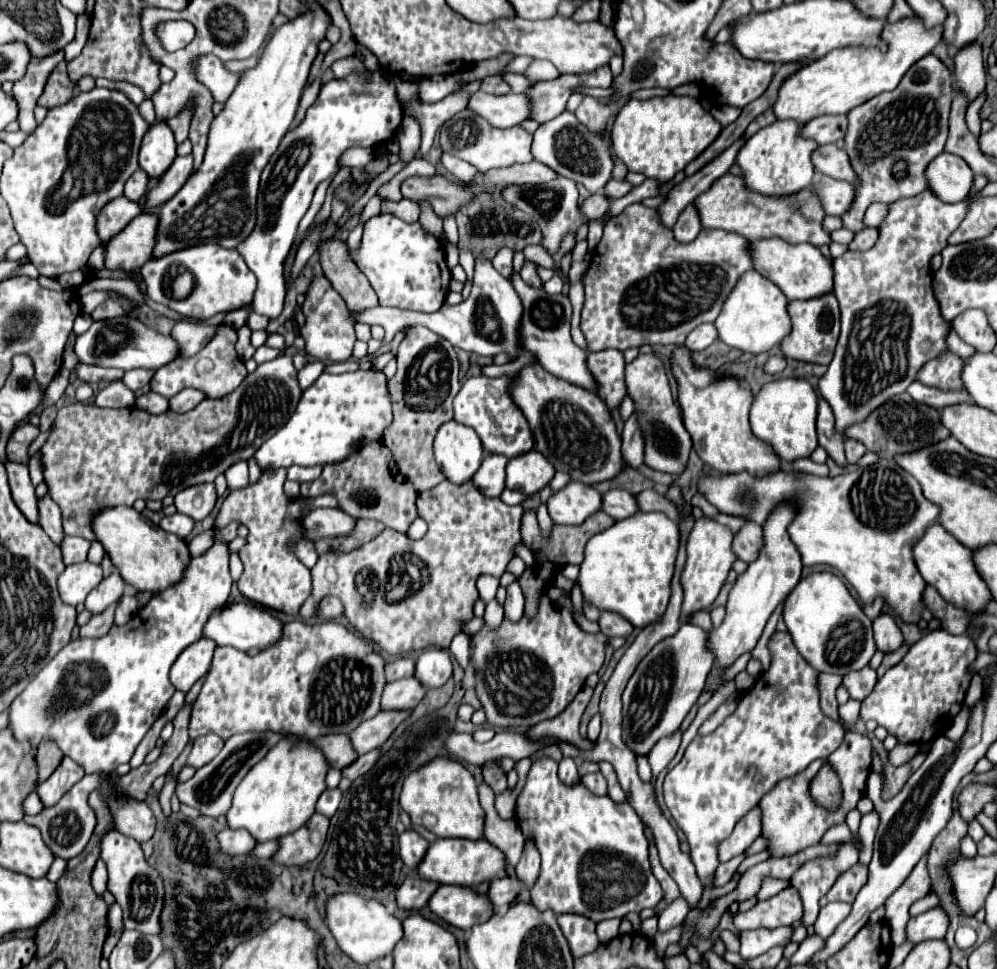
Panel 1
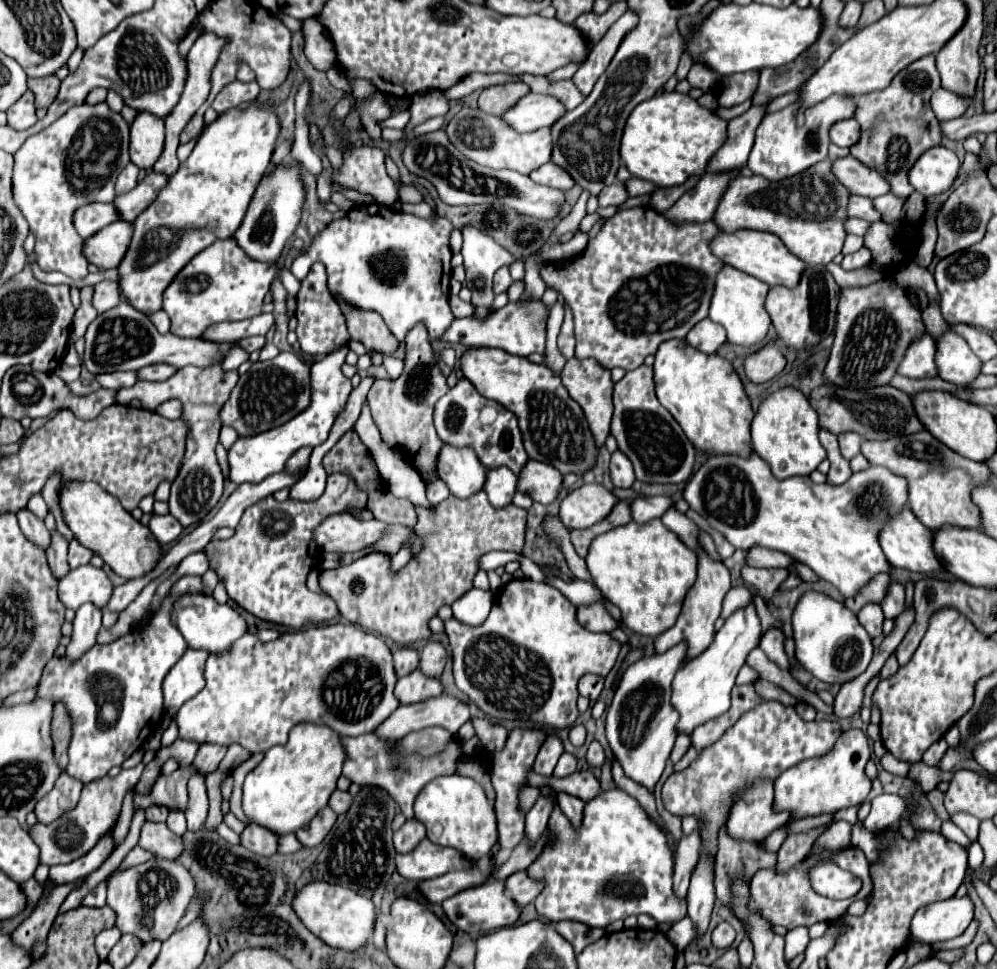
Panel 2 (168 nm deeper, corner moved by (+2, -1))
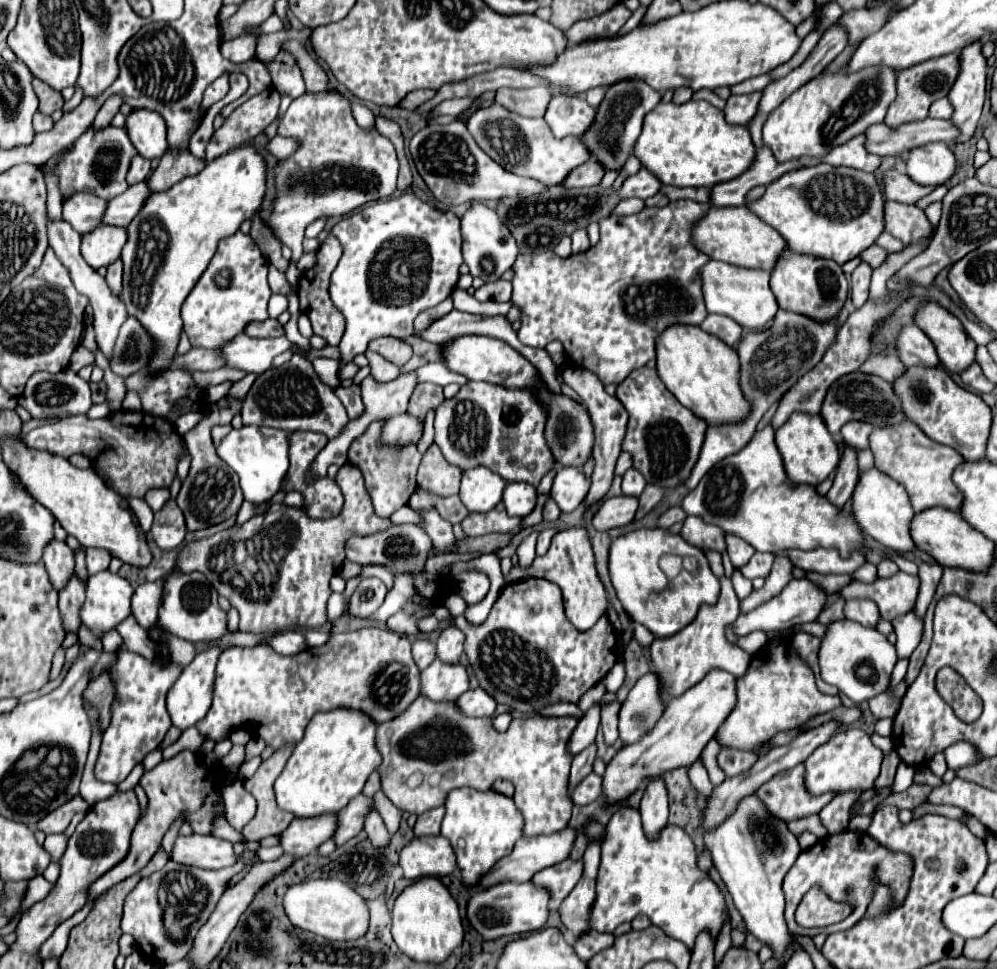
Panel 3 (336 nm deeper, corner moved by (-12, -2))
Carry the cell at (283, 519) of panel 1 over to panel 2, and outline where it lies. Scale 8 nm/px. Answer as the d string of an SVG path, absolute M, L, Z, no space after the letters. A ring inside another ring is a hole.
M328 475L326 491L314 501L288 499L280 503L268 495L264 501L258 501L244 511L234 537L226 541L214 539L206 545L210 567L218 571L220 579L226 579L228 595L240 607L264 621L272 621L290 629L302 629L312 621L326 623L336 619L340 611L336 609L332 597L312 593L306 587L308 571L318 565L318 547L312 539L312 531L330 513L364 505L366 493L360 491L346 475ZM264 519L268 519L270 525L264 525ZM268 527L276 529L276 533L270 535Z

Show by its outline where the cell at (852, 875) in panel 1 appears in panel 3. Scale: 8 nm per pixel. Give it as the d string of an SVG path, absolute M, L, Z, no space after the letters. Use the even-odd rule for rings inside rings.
M844 830L840 834L830 834L822 840L818 840L812 848L800 852L798 860L794 862L794 866L790 868L790 872L784 878L784 894L786 894L786 926L790 930L790 934L796 936L816 936L820 932L832 934L838 930L848 930L850 926L854 926L854 922L862 920L866 914L866 906L870 900L870 884L872 884L872 872L878 872L878 878L884 886L888 886L890 890L894 890L894 896L900 896L902 892L908 890L910 886L910 878L912 878L912 870L914 870L914 862L910 860L908 854L902 852L892 852L886 850L880 842L874 842L874 838L870 838L868 832L858 832L858 830ZM820 884L826 894L834 900L844 900L846 888L854 888L850 892L850 902L854 902L854 912L844 918L838 924L826 926L826 928L802 928L794 922L794 912L798 902L802 900L802 896L808 892L810 886Z

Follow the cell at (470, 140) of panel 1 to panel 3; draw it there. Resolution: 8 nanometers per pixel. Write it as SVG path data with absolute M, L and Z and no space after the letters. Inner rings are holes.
M498 104L474 112L468 120L468 130L474 136L476 144L502 168L518 176L534 178L544 186L560 186L570 170L590 160L590 150L582 146L582 138L568 136L564 140L558 140L546 126L544 118L524 118Z

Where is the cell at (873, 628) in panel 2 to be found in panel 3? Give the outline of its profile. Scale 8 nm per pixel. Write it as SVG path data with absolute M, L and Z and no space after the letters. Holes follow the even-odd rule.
M846 600L844 618L858 622L866 628L874 628L876 622L880 620L880 614L878 614L878 606L874 606L874 602L870 600Z

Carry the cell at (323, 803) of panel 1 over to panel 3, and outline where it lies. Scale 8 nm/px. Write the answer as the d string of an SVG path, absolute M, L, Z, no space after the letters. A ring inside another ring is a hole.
M372 812L366 816L366 826L364 826L366 834L368 834L368 840L378 846L378 848L386 848L388 842L390 842L390 834L386 830L386 826L382 824L382 818L378 812Z

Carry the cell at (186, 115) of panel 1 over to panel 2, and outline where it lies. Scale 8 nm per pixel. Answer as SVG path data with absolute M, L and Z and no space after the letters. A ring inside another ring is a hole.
M204 33L204 35L200 35L198 39L196 39L196 43L192 45L192 49L190 49L190 53L188 53L188 73L186 73L186 85L184 85L184 91L182 91L182 95L180 95L180 101L178 101L178 105L172 109L172 113L166 117L166 145L164 145L164 153L162 153L162 157L156 161L156 165L154 165L154 171L160 171L160 173L166 173L166 175L172 175L172 173L176 173L176 169L178 169L178 157L176 157L176 149L178 149L178 145L180 145L180 133L182 133L182 129L188 125L188 121L194 117L194 113L196 113L196 109L206 101L206 97L208 97L208 93L210 93L210 71L212 71L212 67L216 65L216 59L218 59L218 55L220 55L220 49L222 49L222 45L224 45L224 41L220 39L220 37L216 37L216 35L212 35L212 33Z

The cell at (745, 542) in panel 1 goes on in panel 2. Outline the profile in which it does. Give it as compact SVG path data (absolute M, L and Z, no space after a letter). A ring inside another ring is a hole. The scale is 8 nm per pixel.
M754 545L752 549L748 549L748 555L746 555L746 563L750 567L788 567L792 561L794 559L788 557L786 553L764 549L760 545Z

